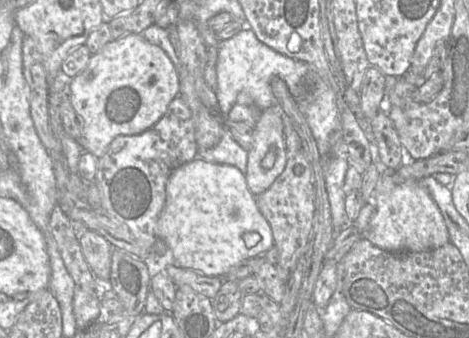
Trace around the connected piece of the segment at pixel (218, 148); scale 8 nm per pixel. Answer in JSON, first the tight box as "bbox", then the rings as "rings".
{"bbox":[198,130,248,173],"rings":[[[227,130],[213,148],[198,150],[198,157],[212,163],[229,164],[246,173],[248,151],[243,149]]]}

